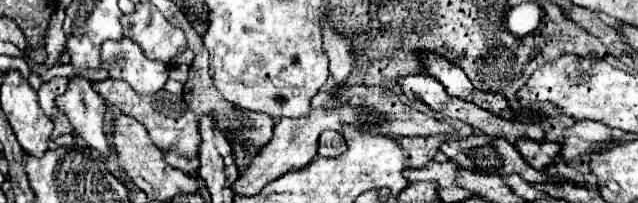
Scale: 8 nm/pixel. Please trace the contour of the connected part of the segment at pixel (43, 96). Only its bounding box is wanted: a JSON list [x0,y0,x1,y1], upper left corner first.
[38,77,69,118]

